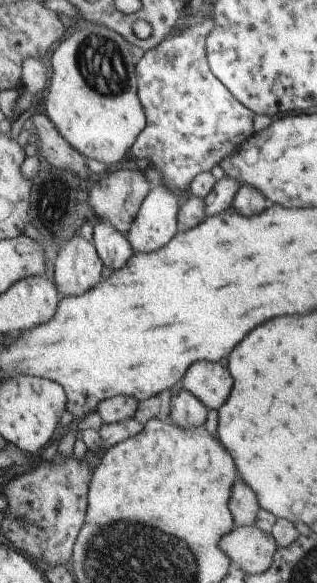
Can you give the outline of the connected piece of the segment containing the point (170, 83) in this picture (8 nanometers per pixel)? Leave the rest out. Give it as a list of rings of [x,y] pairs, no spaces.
[[[196,20],[188,23],[182,31],[174,34],[174,37],[169,37],[156,49],[145,52],[137,63],[139,93],[146,110],[147,126],[146,131],[141,133],[137,143],[133,145],[130,156],[144,157],[152,161],[154,168],[162,173],[162,183],[166,187],[176,189],[184,199],[190,195],[190,185],[200,173],[210,173],[212,167],[230,159],[238,148],[256,133],[256,113],[238,101],[210,67],[207,36],[202,33],[202,27],[204,25],[196,25]]]

